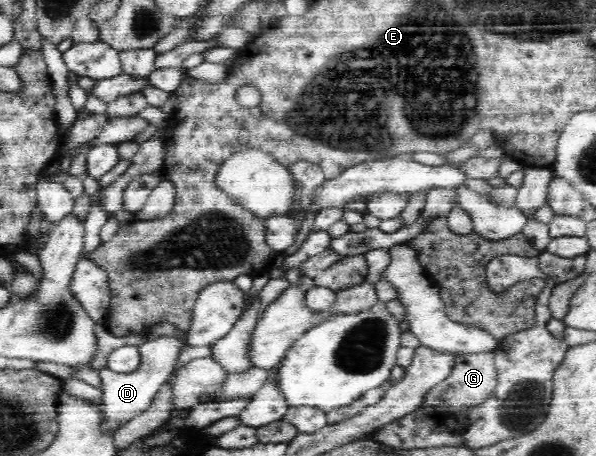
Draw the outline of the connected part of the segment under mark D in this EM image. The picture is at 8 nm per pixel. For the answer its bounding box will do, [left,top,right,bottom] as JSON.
[97,337,185,432]

